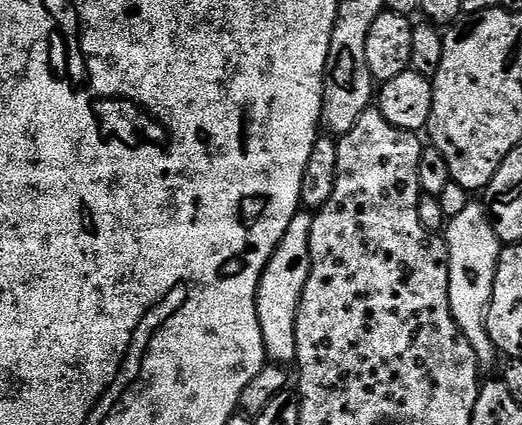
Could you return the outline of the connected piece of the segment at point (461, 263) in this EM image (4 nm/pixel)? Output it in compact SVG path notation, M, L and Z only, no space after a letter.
M456 216L446 224L446 239L450 254L450 310L460 334L465 336L474 350L477 361L497 359L496 347L488 333L488 307L492 301L496 267L500 261L502 245L500 239L482 238L474 246L474 236Z

